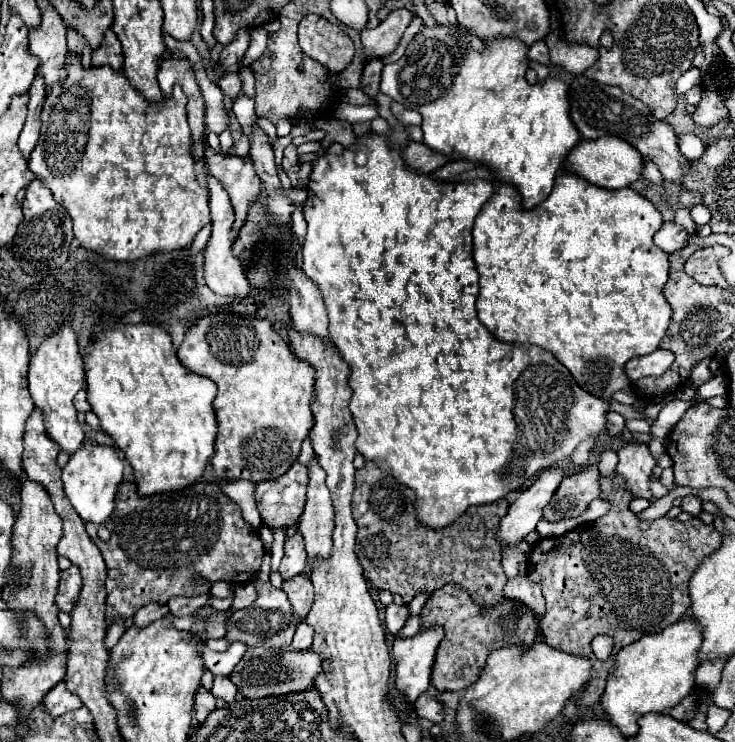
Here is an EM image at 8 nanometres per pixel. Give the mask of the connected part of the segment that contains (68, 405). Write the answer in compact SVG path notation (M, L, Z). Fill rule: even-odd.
M63 326L57 334L49 336L35 356L31 356L29 364L29 392L35 402L35 406L43 414L45 432L49 438L61 448L61 452L73 454L83 444L85 434L77 422L77 410L73 406L73 396L85 386L85 370L83 370L83 358L77 350L77 338L71 326Z

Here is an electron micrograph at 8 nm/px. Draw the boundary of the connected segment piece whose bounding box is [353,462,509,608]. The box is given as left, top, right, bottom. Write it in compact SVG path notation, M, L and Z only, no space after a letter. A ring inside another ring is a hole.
M373 462L357 470L353 492L353 518L359 528L355 552L363 566L365 580L377 590L399 594L405 604L417 594L431 594L445 584L461 586L481 608L499 604L507 578L501 568L501 548L495 540L495 532L509 504L501 500L473 506L451 526L429 530L417 522L413 498L415 494L407 486L381 472Z

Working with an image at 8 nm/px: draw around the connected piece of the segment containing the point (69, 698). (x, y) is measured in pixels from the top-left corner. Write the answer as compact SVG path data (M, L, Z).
M61 680L55 688L51 688L49 694L47 694L45 700L43 700L45 712L49 712L49 716L53 716L53 718L57 718L57 716L61 716L61 714L65 714L65 712L77 710L77 708L81 708L81 706L83 706L81 700L67 690L67 686L65 686L63 680Z

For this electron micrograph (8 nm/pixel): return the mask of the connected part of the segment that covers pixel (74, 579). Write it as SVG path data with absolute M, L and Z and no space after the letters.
M75 566L67 568L61 572L61 580L59 580L59 588L57 588L57 608L61 612L71 612L73 602L77 600L81 590L81 576L79 570Z

